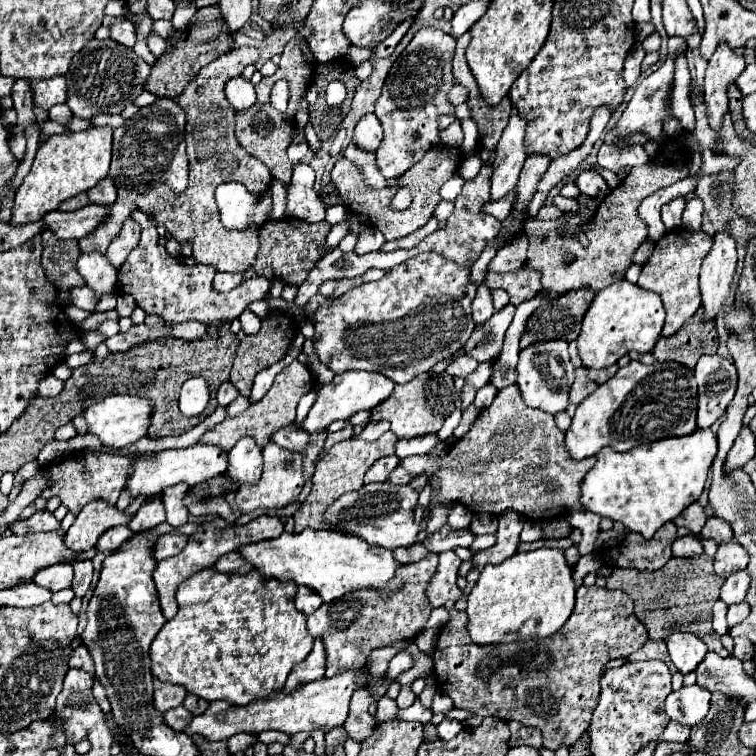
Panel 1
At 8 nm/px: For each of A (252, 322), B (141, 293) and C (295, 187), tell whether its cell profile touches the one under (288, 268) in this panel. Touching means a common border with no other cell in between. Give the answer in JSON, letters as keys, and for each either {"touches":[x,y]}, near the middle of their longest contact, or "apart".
{"A":"apart","B":{"touches":[264,277]},"C":{"touches":[304,220]}}

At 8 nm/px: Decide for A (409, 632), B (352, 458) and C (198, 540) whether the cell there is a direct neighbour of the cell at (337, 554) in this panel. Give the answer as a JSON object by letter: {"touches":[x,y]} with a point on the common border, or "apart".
{"A":{"touches":[366,589]},"B":{"touches":[313,528]},"C":{"touches":[260,541]}}

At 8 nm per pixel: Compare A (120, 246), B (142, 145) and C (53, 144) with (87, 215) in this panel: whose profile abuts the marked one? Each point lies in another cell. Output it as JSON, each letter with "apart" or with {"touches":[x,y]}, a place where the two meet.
{"A":"apart","B":{"touches":[98,227]},"C":{"touches":[49,213]}}

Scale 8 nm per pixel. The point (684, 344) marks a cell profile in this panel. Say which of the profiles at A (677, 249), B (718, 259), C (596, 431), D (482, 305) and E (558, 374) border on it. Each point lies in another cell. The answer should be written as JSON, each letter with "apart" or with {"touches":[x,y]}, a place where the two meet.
{"A":{"touches":[683,324]},"B":{"touches":[704,317]},"C":{"touches":[676,362]},"D":"apart","E":"apart"}

